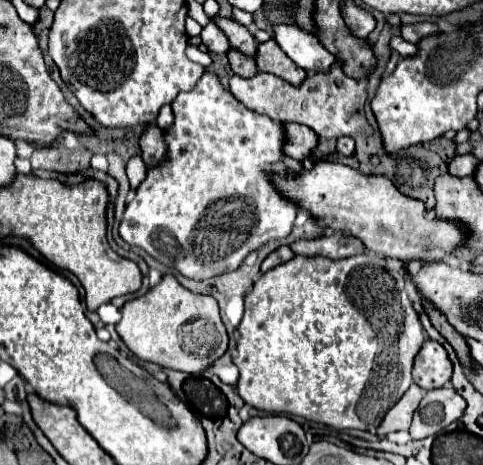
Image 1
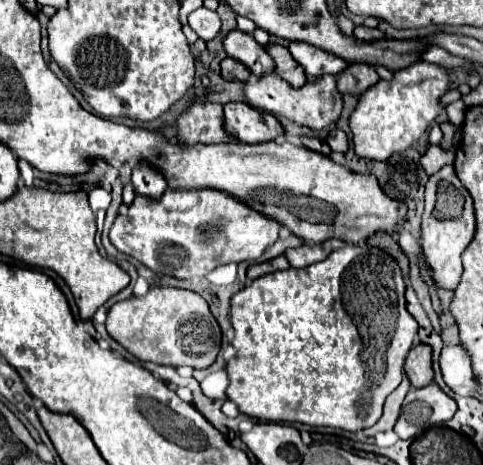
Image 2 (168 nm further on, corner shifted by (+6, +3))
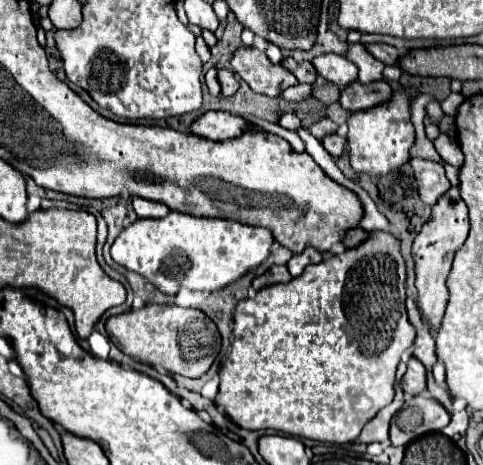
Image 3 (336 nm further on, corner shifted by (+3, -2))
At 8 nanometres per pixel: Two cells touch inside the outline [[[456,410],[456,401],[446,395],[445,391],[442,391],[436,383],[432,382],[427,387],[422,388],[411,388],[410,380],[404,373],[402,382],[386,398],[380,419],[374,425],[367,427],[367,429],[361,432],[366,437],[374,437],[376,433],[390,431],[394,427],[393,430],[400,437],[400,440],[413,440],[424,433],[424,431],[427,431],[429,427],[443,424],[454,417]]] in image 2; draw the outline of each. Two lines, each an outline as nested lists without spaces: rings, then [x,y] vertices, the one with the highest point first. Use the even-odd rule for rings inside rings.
[[[404,373],[402,382],[400,382],[394,391],[388,395],[388,398],[386,398],[380,419],[378,419],[374,425],[361,431],[363,435],[366,437],[374,437],[374,435],[380,433],[380,431],[390,431],[392,427],[395,427],[396,420],[398,420],[401,409],[403,408],[403,401],[410,388],[410,380],[408,380],[407,375]]]
[[[434,382],[427,387],[410,388],[393,430],[400,440],[413,440],[429,427],[454,417],[456,410],[456,401]]]

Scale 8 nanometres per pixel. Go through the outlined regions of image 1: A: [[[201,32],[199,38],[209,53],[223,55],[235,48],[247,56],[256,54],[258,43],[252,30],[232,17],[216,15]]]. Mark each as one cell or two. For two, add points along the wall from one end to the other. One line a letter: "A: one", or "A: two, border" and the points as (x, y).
A: two, border (211, 21), (223, 33), (231, 47)

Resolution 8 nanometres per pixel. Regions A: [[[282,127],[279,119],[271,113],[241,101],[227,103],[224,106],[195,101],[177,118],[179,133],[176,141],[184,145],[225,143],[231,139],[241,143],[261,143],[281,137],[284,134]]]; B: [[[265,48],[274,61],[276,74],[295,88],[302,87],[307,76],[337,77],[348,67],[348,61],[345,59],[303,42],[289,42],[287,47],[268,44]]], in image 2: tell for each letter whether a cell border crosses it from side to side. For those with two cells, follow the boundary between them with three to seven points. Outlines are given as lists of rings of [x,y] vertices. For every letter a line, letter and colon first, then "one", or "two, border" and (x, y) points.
A: two, border (223, 106), (222, 127), (232, 138)
B: two, border (287, 47), (293, 58), (307, 75)

